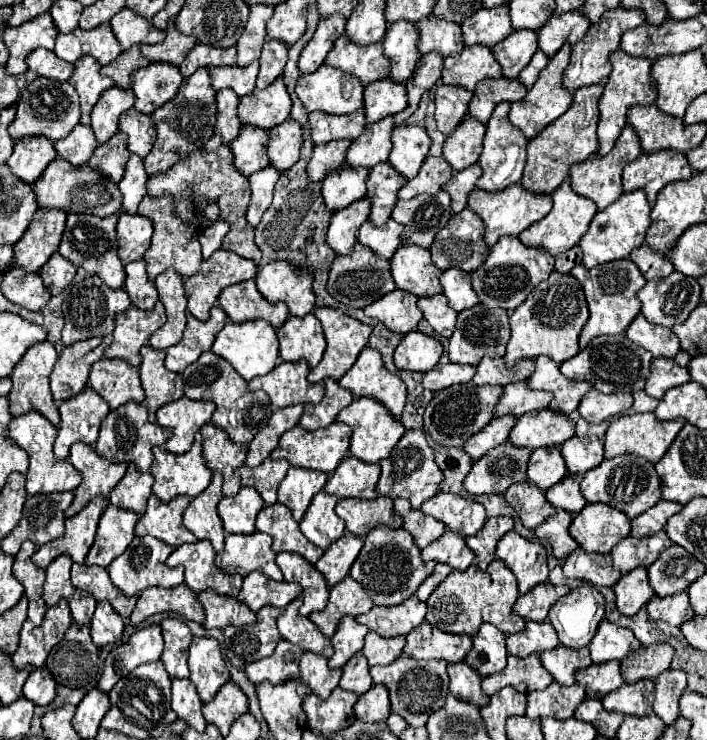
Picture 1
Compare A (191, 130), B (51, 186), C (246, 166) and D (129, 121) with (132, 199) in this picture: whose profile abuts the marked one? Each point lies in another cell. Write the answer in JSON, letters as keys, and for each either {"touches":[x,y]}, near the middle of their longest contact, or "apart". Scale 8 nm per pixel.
{"A":{"touches":[144,167]},"B":{"touches":[120,196]},"C":"apart","D":{"touches":[137,154]}}

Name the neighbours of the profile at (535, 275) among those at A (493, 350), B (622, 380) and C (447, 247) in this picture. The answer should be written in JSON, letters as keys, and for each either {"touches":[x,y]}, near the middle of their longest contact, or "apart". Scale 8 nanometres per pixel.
{"A":{"touches":[494,306]},"B":"apart","C":{"touches":[483,262]}}

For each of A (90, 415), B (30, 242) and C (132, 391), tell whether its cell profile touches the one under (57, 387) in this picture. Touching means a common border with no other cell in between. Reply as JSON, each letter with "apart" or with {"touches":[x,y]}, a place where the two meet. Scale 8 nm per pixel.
{"A":{"touches":[74,395]},"B":"apart","C":{"touches":[91,368]}}

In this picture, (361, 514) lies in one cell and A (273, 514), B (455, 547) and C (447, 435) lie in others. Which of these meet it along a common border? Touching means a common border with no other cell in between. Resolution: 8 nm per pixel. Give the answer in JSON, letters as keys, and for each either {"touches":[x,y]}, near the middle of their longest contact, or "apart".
{"A":"apart","B":"apart","C":"apart"}

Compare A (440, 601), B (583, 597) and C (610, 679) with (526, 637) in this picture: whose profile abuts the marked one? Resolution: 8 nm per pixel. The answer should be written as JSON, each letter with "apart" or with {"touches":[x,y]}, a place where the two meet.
{"A":{"touches":[518,631]},"B":{"touches":[555,631]},"C":"apart"}

